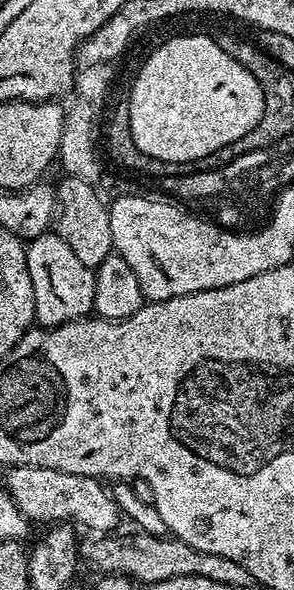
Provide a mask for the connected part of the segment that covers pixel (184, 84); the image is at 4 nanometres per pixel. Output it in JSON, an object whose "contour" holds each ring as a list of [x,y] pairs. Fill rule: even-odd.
{"contour":[[[181,34],[178,38],[167,39],[142,64],[137,79],[134,77],[131,85],[133,88],[131,92],[131,136],[135,140],[135,144],[139,144],[139,148],[143,148],[143,152],[147,152],[147,156],[155,156],[164,162],[190,162],[199,160],[203,156],[211,156],[211,152],[223,148],[223,144],[231,144],[231,140],[239,140],[239,136],[247,136],[247,132],[251,132],[251,128],[255,128],[259,116],[263,116],[265,97],[255,76],[251,72],[247,72],[247,68],[243,68],[243,64],[239,64],[230,54],[223,52],[223,48],[219,48],[216,37],[210,35],[208,38],[205,34]]]}

